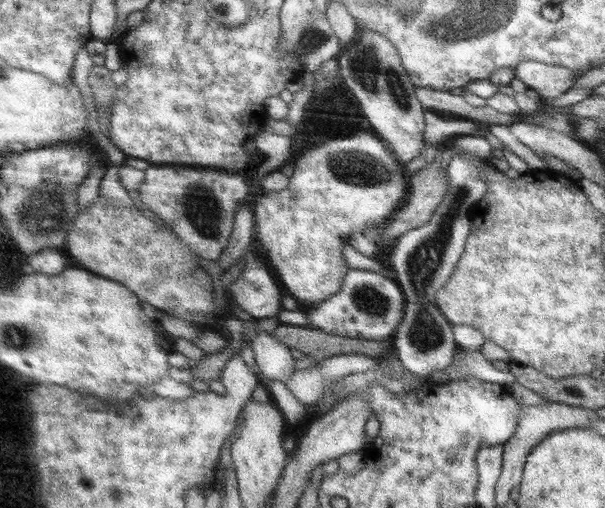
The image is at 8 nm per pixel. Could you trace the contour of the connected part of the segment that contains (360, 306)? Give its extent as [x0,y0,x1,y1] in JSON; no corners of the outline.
[307,269,405,340]

